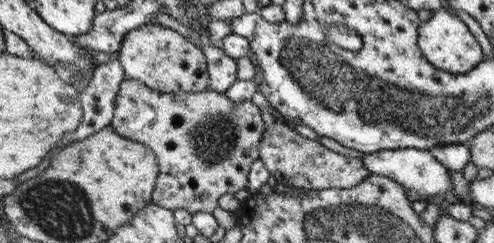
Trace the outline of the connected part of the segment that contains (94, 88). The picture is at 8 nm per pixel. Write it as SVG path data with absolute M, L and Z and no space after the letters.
M112 56L106 63L95 66L94 73L86 86L78 91L77 100L83 111L80 124L76 129L62 135L62 139L56 141L52 151L70 141L81 141L108 126L114 111L114 97L118 85L124 79L126 77L116 56Z

